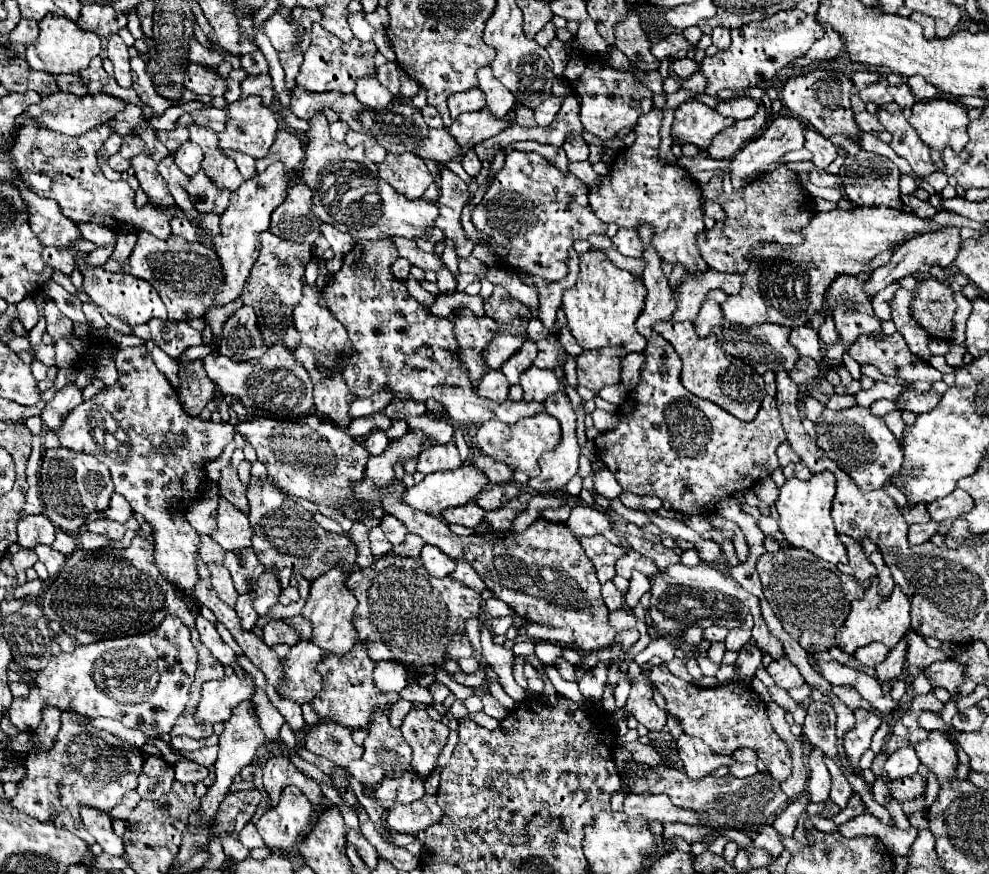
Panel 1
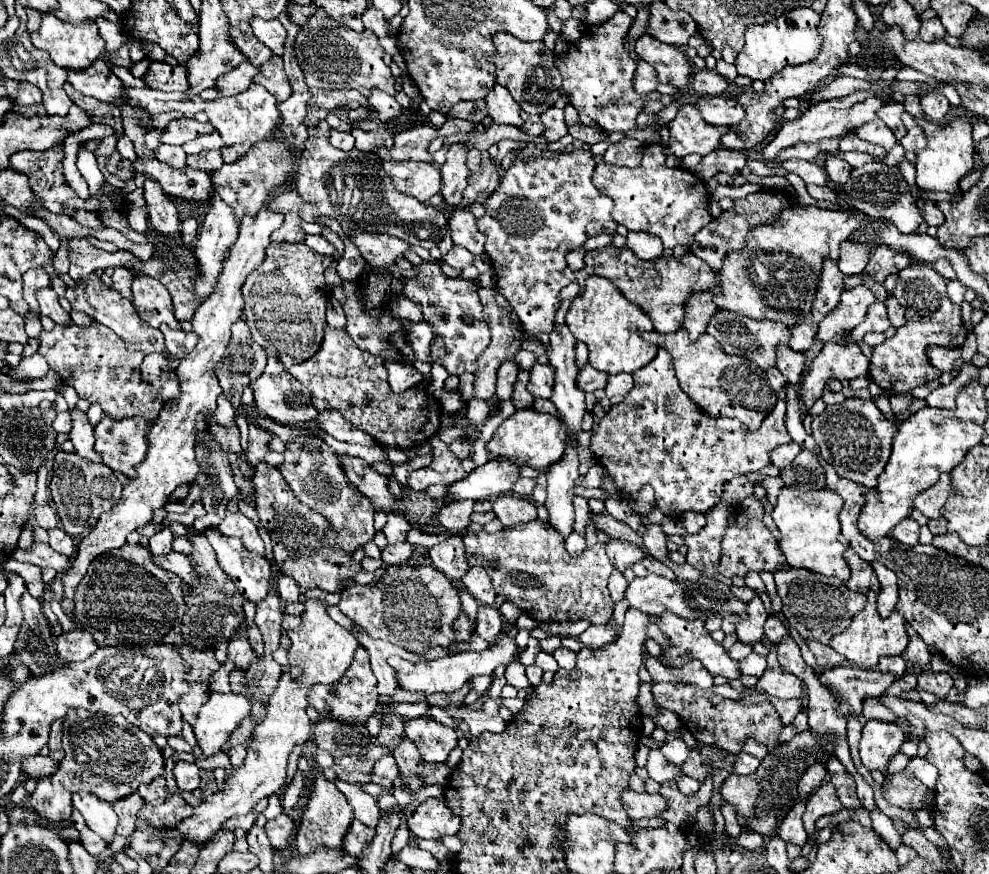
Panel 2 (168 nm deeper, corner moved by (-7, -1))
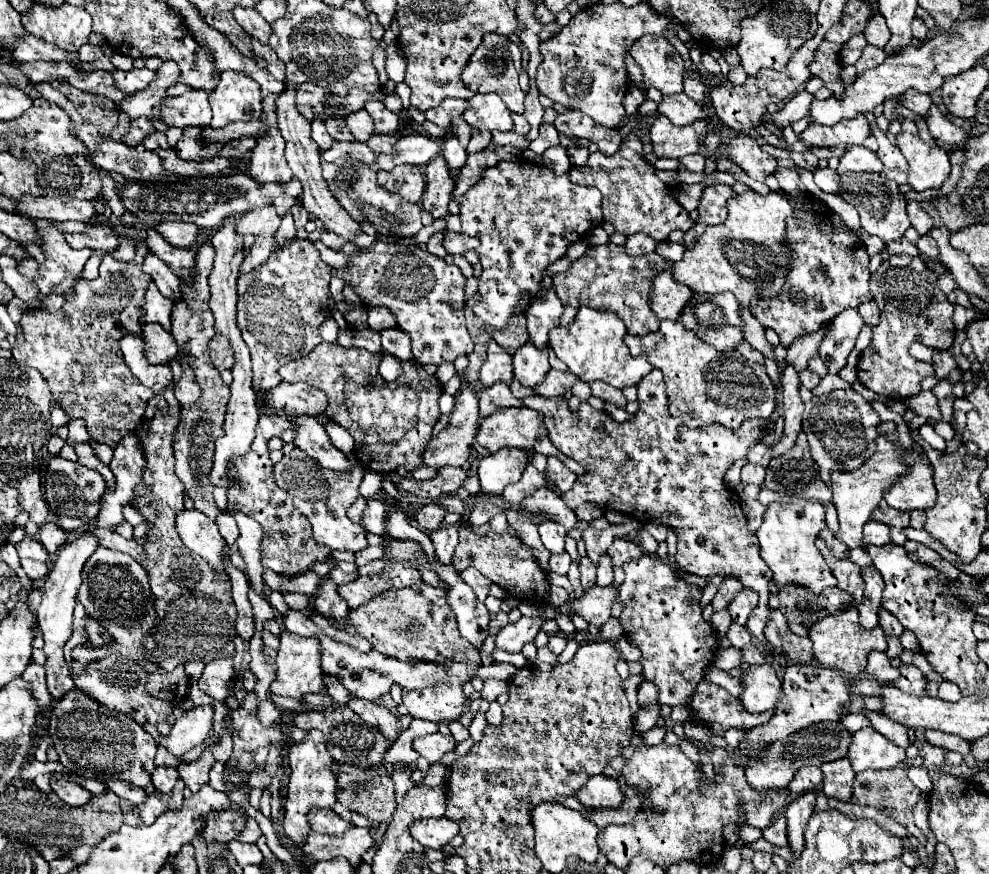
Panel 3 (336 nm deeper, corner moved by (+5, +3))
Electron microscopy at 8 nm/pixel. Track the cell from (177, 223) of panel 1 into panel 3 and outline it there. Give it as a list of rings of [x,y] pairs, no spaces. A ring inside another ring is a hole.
[[[166,221],[166,223],[156,225],[156,229],[160,231],[160,235],[168,243],[172,243],[176,247],[192,245],[196,241],[196,235],[198,235],[198,227],[192,223],[170,223],[170,221]]]

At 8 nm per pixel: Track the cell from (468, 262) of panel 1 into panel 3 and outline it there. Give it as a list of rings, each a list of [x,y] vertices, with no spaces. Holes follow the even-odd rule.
[[[434,233],[426,245],[428,245],[428,253],[432,253],[440,259],[444,259],[448,255],[448,251],[442,247],[442,235],[440,233]]]

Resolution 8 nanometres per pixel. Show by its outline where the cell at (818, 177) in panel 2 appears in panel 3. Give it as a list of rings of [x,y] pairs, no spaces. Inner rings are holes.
[[[738,135],[728,145],[728,157],[740,166],[752,179],[764,181],[768,173],[778,169],[776,157],[766,153],[752,137]]]

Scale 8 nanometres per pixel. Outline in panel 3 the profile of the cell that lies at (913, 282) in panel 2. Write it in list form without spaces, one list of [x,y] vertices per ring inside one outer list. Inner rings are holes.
[[[894,255],[882,261],[870,277],[870,291],[882,311],[882,321],[874,329],[872,343],[862,351],[858,361],[858,381],[880,395],[906,399],[920,393],[920,381],[932,375],[930,363],[912,359],[908,347],[920,341],[932,349],[948,349],[954,343],[954,305],[938,289],[936,273],[920,257]]]

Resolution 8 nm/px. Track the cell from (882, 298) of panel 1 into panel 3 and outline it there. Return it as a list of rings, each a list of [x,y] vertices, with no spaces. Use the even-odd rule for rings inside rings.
[[[858,309],[842,311],[828,329],[820,345],[820,357],[824,359],[830,373],[838,373],[846,365],[848,353],[854,349],[856,337],[864,327],[864,319],[860,319]]]

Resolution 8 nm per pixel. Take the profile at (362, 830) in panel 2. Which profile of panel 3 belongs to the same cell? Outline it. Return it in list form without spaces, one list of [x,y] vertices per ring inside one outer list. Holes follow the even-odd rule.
[[[312,809],[308,815],[308,821],[314,833],[326,833],[326,835],[340,835],[348,827],[352,827],[350,821],[342,819],[332,809]]]

